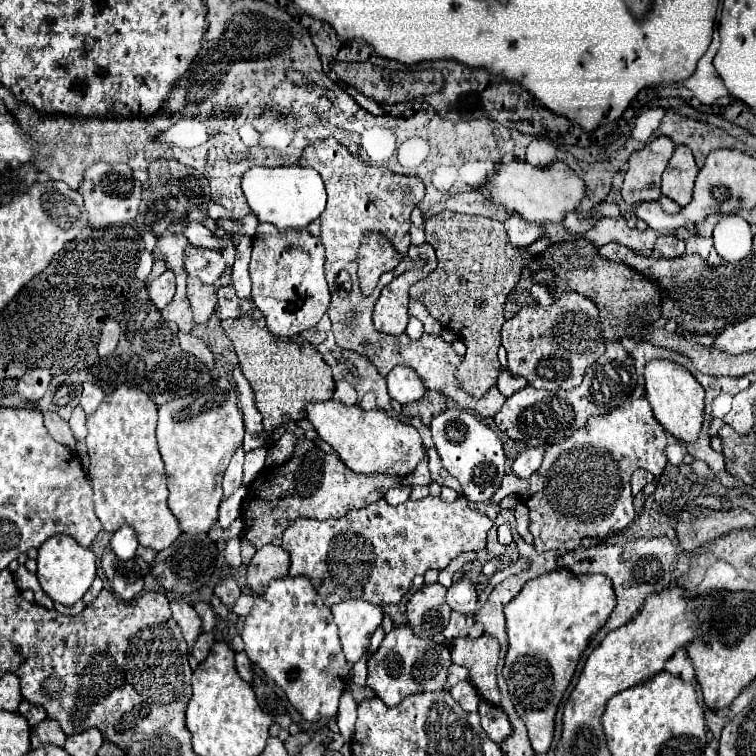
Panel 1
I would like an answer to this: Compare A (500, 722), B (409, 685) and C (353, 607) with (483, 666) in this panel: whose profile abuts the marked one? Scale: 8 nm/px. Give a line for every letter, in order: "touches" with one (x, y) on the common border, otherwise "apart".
A: touches (489, 702)
B: touches (450, 655)
C: apart

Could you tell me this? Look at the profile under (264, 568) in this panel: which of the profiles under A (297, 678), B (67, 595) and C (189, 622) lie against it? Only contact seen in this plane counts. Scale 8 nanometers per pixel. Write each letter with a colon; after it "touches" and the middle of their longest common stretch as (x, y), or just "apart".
A: touches (269, 583)
B: apart
C: apart

